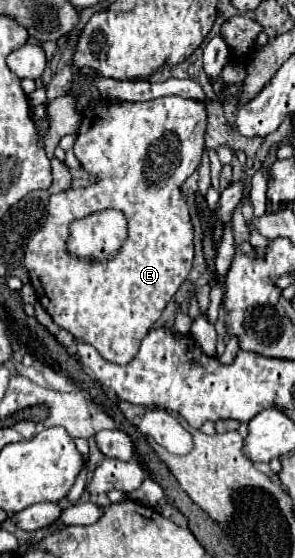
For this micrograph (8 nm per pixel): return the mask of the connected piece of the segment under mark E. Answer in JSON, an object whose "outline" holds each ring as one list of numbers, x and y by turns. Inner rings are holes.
{"outline":[[179,96,155,98,149,102,93,104,91,112,85,112,83,116,73,152,83,170,95,176,95,184,91,184,87,192,63,192,61,196,51,196,45,226,27,244,25,268,29,270,31,284,41,306,49,312,57,326,71,332,75,340,91,344,113,364,129,364,135,358,141,340,159,320,163,308,175,296,191,270,193,224,187,196,181,186,201,162,205,150,205,128,205,104],[103,210,119,210,127,218,127,238,119,252,109,260,77,258,69,254,67,238,71,222]]}

